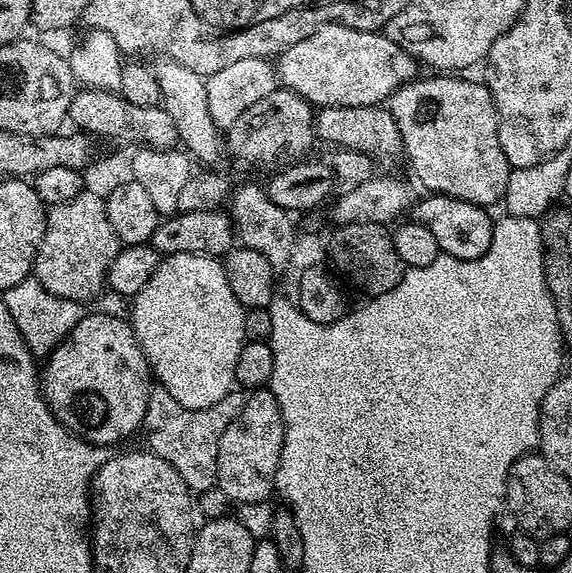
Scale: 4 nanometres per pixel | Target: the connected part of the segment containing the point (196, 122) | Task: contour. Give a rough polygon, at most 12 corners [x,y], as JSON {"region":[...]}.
{"region":[[173,59],[153,71],[178,141],[214,165],[223,138],[205,78]]}

